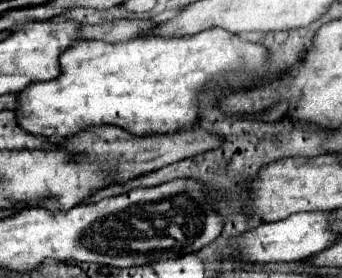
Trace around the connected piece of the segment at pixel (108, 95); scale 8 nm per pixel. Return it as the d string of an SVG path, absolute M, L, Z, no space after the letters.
M208 29L202 31L198 35L192 37L136 37L136 39L128 39L128 41L120 41L120 43L106 43L106 41L80 41L76 43L76 47L68 47L68 51L64 51L64 57L60 57L60 67L64 67L64 75L60 75L60 79L52 79L48 83L34 83L32 87L26 87L24 91L16 93L20 95L20 107L16 107L16 117L20 119L20 125L30 133L30 135L44 135L46 139L62 139L64 135L72 135L74 131L82 131L82 129L90 129L90 127L102 127L102 125L114 125L114 127L122 127L126 131L130 131L132 135L154 135L154 133L174 133L180 129L190 129L196 125L196 95L198 89L202 87L210 87L216 77L220 73L224 73L224 69L236 69L236 67L244 67L256 75L262 75L264 65L268 63L266 59L266 49L260 43L252 43L252 41L242 41L236 35L224 31L224 29Z

